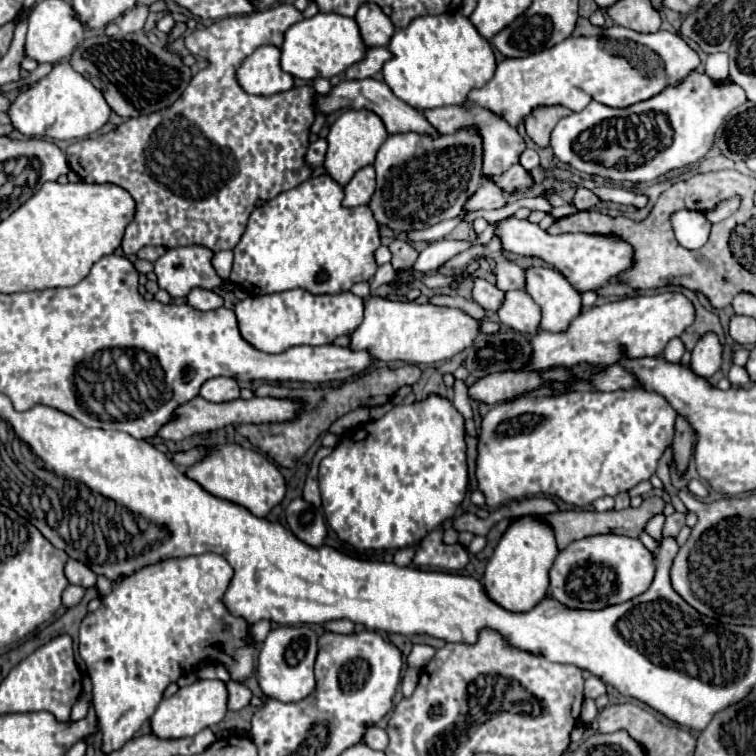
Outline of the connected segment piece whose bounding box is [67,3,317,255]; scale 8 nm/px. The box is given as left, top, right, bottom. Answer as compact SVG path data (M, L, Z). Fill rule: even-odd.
M281 3L267 11L257 11L241 17L225 17L209 27L195 29L189 37L185 37L185 47L193 55L203 55L209 61L209 67L191 79L189 87L171 107L155 111L151 115L133 117L109 133L89 137L67 147L67 161L83 181L115 183L127 189L135 199L137 213L135 219L127 225L121 245L125 255L137 253L147 245L203 245L215 253L233 249L239 243L247 227L247 219L259 199L269 201L311 177L313 169L305 163L305 153L309 147L309 131L315 121L315 89L311 85L303 85L271 97L259 97L245 93L237 83L237 69L245 57L261 45L281 47L285 31L301 19L301 11L289 3ZM193 153L207 153L209 161L203 161L201 157L193 159Z

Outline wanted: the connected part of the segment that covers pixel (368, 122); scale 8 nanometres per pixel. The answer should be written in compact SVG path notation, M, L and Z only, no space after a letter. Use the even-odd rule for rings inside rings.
M349 109L345 111L329 129L327 141L329 141L329 149L327 149L327 157L325 157L325 169L327 173L339 183L339 185L347 185L351 181L351 177L365 165L371 165L375 161L375 155L379 151L379 147L383 145L383 141L389 137L383 121L379 119L379 115L375 115L373 111L367 109Z

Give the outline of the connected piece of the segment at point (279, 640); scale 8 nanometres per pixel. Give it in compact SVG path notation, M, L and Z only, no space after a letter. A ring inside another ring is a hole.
M277 627L261 645L257 659L257 681L265 697L283 703L303 701L315 689L313 663L317 657L317 635L309 627Z

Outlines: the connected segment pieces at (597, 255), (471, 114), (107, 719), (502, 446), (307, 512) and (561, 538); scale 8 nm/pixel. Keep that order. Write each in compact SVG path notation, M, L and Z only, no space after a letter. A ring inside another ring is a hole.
M507 217L499 221L495 225L493 235L499 237L503 251L511 251L525 257L539 257L555 265L567 277L567 281L581 293L595 291L597 287L615 279L619 271L625 271L627 267L631 267L631 245L615 237L585 235L585 233L565 233L565 235L553 237L547 231L543 231L539 225L517 217Z
M473 105L473 107L437 107L437 109L423 111L423 115L441 135L453 135L461 129L475 129L483 141L483 175L485 177L493 177L493 175L507 171L507 167L511 167L513 163L519 163L519 155L525 151L525 139L519 135L519 131L485 107L477 107L477 105Z
M217 553L167 559L157 565L143 567L131 577L125 577L107 597L101 599L101 607L97 611L87 613L79 629L79 657L85 661L93 683L93 707L97 711L99 729L103 733L105 755L121 749L129 739L133 739L139 727L155 713L159 701L163 699L165 687L193 671L197 665L205 661L223 663L235 681L243 681L253 673L255 647L249 635L249 623L245 619L233 617L221 603L231 575L231 565ZM231 637L233 657L223 649L223 643Z
M639 387L633 389L617 389L611 393L603 393L603 391L569 391L569 393L561 393L561 395L537 395L537 397L517 397L515 401L509 403L497 403L485 417L483 417L483 425L481 425L481 435L479 435L479 457L477 457L477 481L479 481L479 491L485 493L487 499L487 507L499 507L511 499L523 499L527 495L537 495L537 493L545 493L545 495L555 495L567 503L573 503L577 507L587 507L591 505L595 499L611 495L615 497L617 493L629 491L631 487L635 487L641 481L647 481L655 469L657 463L661 459L661 455L665 453L665 449L673 443L673 433L675 433L675 419L677 419L677 411L665 403L665 399L657 393L649 393L643 391Z
M293 499L285 511L289 529L297 539L311 547L321 547L327 537L325 517L319 509L311 507L311 503L303 499Z
M647 497L647 499L643 499L643 503L637 509L629 507L623 511L613 509L613 511L603 511L603 513L597 513L597 511L557 511L557 513L545 515L543 519L553 525L555 537L557 537L557 547L563 549L571 541L577 541L577 539L583 539L589 535L597 535L597 533L615 533L615 535L639 537L647 525L647 521L651 517L655 517L657 513L663 513L663 509L665 509L665 501L661 497Z

